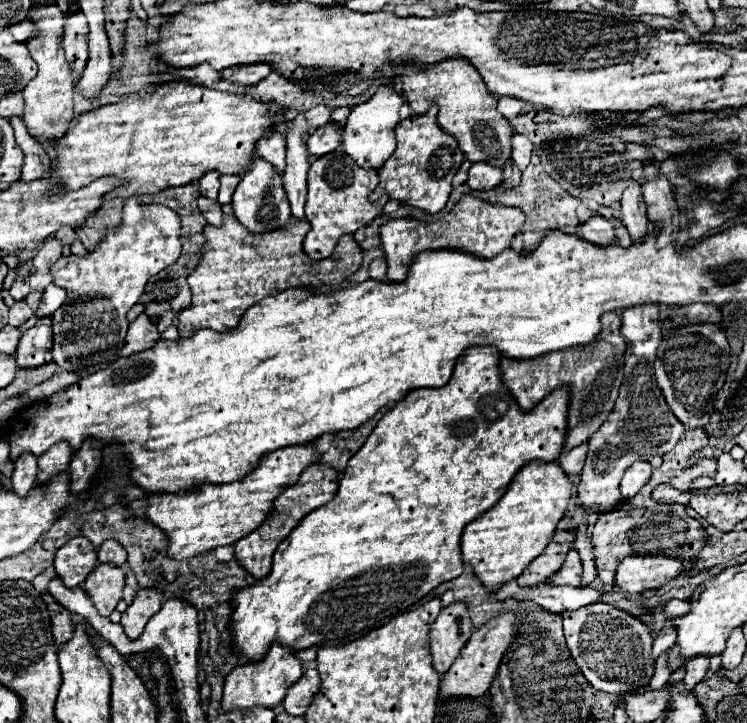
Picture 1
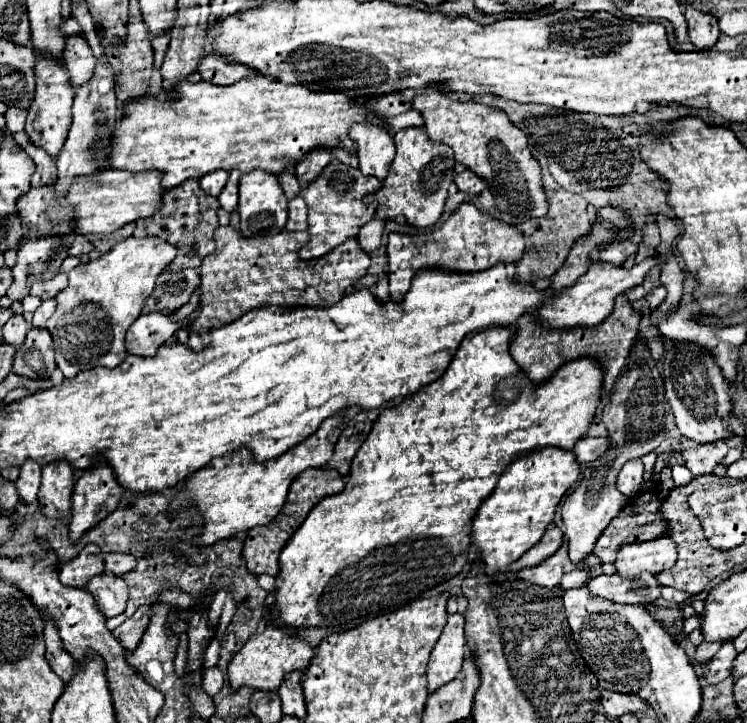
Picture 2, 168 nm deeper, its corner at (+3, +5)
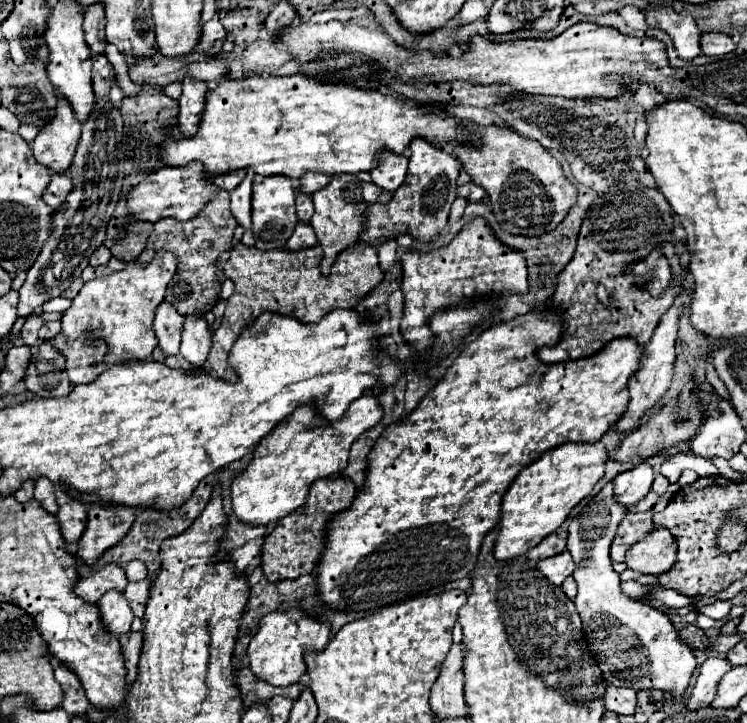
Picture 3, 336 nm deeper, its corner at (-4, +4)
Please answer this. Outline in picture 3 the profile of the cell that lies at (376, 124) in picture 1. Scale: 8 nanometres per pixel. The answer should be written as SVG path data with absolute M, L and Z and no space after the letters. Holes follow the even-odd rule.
M383 150L383 154L379 156L379 164L369 172L371 180L375 184L379 184L381 188L395 192L399 188L399 184L405 180L407 174L407 158L401 154L395 154L391 150Z

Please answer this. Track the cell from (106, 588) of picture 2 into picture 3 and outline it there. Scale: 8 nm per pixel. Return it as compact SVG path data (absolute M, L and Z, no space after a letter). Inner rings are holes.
M119 590L105 592L103 598L99 600L99 610L101 610L101 616L103 616L105 626L115 636L131 630L133 612L131 612L131 608L129 608L123 592L119 592Z

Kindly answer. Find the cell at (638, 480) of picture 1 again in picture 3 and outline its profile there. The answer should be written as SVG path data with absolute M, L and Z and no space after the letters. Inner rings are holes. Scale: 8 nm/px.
M641 462L635 468L617 474L615 500L623 506L637 504L651 490L651 482L653 482L653 468L647 462Z

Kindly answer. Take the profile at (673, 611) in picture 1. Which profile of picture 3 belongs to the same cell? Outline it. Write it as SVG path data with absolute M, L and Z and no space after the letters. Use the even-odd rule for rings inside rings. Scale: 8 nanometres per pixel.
M717 600L717 602L713 602L713 604L709 604L709 606L703 606L699 612L703 612L703 614L707 614L707 616L711 616L711 618L715 618L715 620L721 620L721 618L725 618L727 614L729 614L729 610L731 610L731 602L721 602L721 600Z

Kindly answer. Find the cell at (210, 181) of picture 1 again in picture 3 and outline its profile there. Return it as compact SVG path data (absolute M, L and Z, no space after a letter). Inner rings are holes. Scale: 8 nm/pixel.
M239 170L239 172L231 172L231 174L223 174L223 176L215 176L215 184L227 192L231 192L241 180L245 178L245 170Z

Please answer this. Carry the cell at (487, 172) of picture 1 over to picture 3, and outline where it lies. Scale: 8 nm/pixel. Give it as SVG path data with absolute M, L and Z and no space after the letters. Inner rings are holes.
M467 182L467 184L459 186L457 194L463 196L465 200L469 200L469 202L479 202L479 200L485 198L485 190L481 186L477 186L475 182Z

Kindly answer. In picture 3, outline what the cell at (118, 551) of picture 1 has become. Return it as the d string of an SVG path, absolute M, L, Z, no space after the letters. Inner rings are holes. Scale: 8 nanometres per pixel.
M131 560L127 566L125 566L125 574L129 580L143 580L147 578L147 568L143 562L139 560Z

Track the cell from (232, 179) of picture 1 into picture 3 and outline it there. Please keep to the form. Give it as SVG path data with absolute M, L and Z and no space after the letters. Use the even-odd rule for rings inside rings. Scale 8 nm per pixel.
M249 172L243 182L231 192L231 212L243 228L251 228L251 182L253 174Z

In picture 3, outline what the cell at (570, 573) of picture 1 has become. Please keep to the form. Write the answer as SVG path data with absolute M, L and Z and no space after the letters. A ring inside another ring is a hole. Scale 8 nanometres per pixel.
M565 550L557 556L545 558L537 562L537 568L547 576L547 580L551 580L555 586L561 586L561 582L573 574L575 570L575 562L571 558L571 554Z

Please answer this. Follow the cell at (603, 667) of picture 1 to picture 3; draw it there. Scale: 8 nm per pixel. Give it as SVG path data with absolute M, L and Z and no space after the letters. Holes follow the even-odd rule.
M591 498L583 510L571 518L567 550L575 560L573 578L579 586L575 608L583 620L589 652L595 656L607 686L629 686L635 690L663 690L679 704L689 688L697 658L693 650L679 638L669 616L639 600L631 600L619 590L619 574L611 568L609 546L625 518L627 508L615 500Z

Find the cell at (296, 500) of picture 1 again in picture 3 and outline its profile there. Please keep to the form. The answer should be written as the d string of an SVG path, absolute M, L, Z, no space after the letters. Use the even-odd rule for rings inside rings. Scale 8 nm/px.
M331 476L331 478L319 478L309 488L307 502L291 512L291 516L285 516L277 522L277 526L263 538L261 548L261 568L269 582L279 580L293 580L303 574L311 574L315 568L315 562L319 560L319 554L323 550L323 538L325 538L325 524L331 520L333 514L349 508L349 504L355 498L355 484L347 480L345 476Z

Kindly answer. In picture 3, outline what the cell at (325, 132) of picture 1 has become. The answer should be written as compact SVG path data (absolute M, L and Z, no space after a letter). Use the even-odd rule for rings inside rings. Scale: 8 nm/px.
M311 174L311 176L301 176L299 178L299 186L303 188L303 192L311 194L317 192L319 188L325 188L329 184L331 176L323 176L323 174Z

